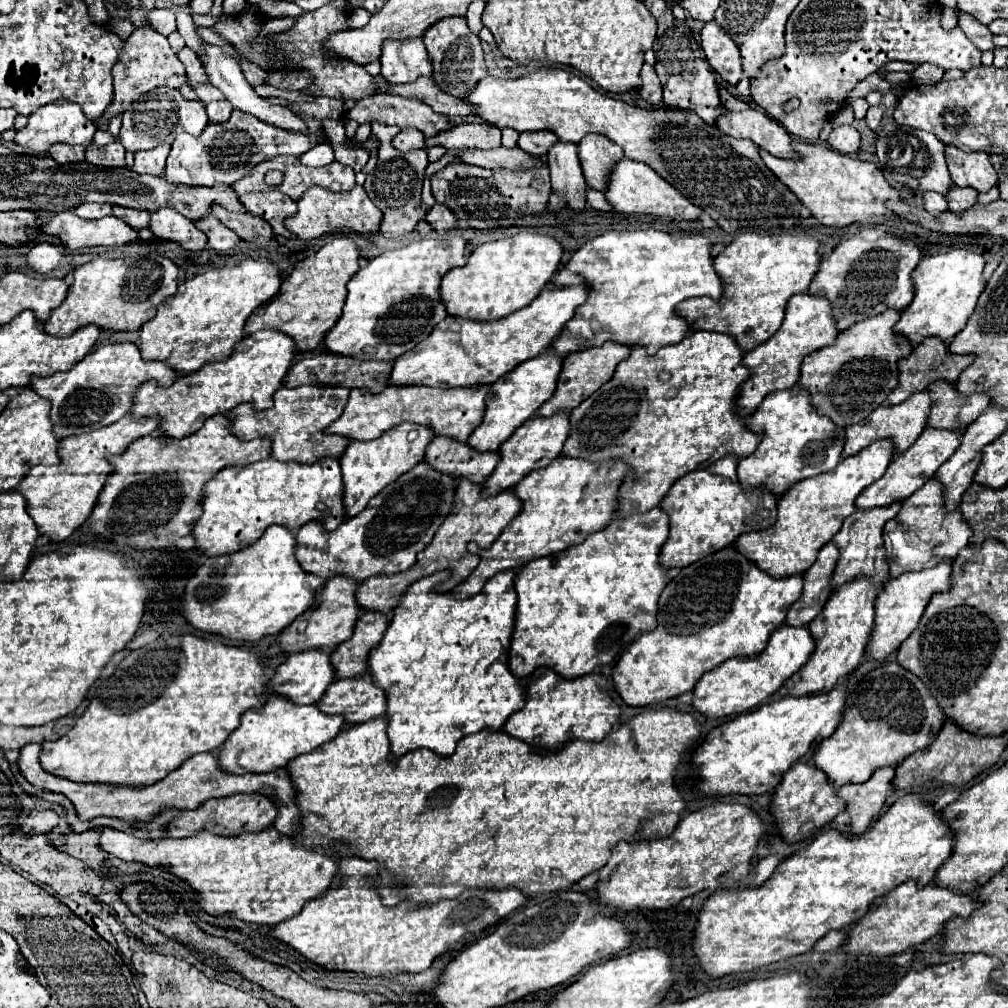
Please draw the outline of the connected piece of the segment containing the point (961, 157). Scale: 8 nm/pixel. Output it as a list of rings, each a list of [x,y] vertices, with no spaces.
[[[946,148],[946,162],[954,184],[960,188],[974,188],[978,192],[988,192],[998,184],[996,170],[992,168],[988,154],[984,152],[964,152],[960,148]]]

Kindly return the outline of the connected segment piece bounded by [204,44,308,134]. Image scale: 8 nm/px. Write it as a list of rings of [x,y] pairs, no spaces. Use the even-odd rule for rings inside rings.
[[[206,44],[206,62],[204,62],[204,70],[206,70],[208,78],[210,78],[210,84],[214,84],[218,90],[224,92],[224,96],[226,96],[226,100],[232,104],[232,108],[242,110],[242,112],[248,112],[248,114],[256,116],[258,120],[262,120],[262,122],[266,122],[266,124],[274,124],[274,126],[278,126],[278,128],[282,128],[282,130],[300,132],[300,134],[302,134],[302,132],[304,132],[304,134],[308,132],[308,130],[306,130],[308,126],[304,124],[304,120],[302,120],[300,116],[294,116],[294,112],[290,112],[290,108],[272,106],[272,104],[268,104],[264,98],[260,98],[260,96],[252,90],[252,86],[246,82],[242,70],[240,70],[240,64],[238,64],[236,60],[228,58],[218,46]]]

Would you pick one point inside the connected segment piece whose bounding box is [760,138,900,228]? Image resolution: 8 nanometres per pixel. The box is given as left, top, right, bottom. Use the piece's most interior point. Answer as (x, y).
(838, 190)

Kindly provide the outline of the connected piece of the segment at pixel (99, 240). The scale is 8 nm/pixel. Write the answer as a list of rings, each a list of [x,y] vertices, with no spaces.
[[[64,210],[46,222],[46,234],[56,236],[70,252],[86,246],[122,246],[138,240],[138,232],[134,232],[116,216],[106,216],[102,220],[82,220],[70,210]]]

